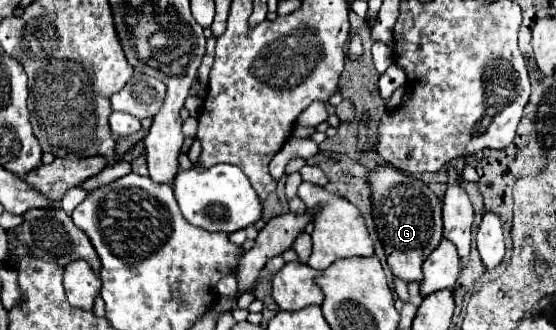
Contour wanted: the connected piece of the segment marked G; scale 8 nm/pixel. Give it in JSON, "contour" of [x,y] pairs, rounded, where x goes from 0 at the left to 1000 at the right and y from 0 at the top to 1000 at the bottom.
{"contour":[[[676,503],[662,533],[669,564],[673,673],[680,721],[691,739],[698,806],[712,842],[752,855],[759,842],[759,794],[795,727],[795,612],[773,582],[759,545],[727,533],[709,503]]]}

